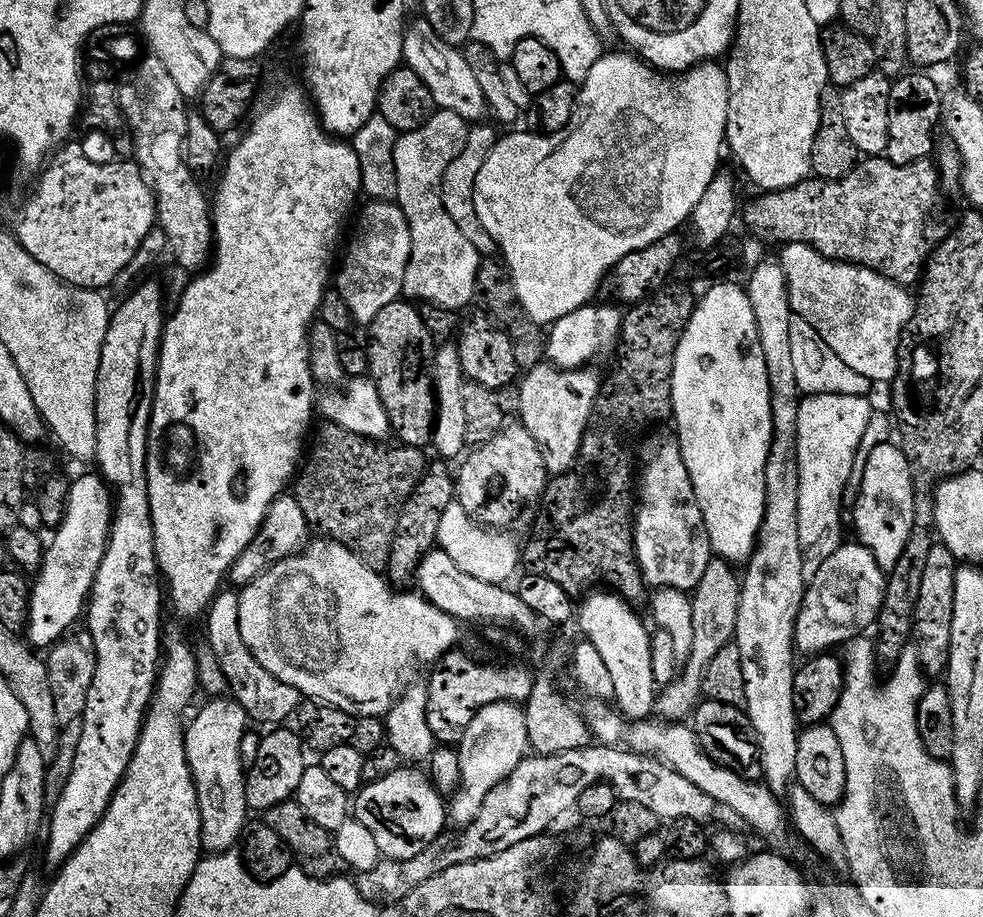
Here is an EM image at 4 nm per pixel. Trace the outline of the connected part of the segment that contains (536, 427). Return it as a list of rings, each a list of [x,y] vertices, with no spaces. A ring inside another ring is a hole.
[[[541,362],[519,377],[518,420],[544,453],[544,465],[549,473],[563,474],[577,463],[584,434],[590,427],[592,403],[598,400],[602,388],[601,377],[599,380],[590,369],[588,366],[563,369],[551,362]]]

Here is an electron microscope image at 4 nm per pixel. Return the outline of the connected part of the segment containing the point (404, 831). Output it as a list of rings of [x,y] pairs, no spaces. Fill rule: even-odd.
[[[402,766],[394,770],[394,774],[386,774],[386,778],[378,778],[365,783],[355,797],[354,804],[360,807],[359,815],[368,824],[370,834],[378,844],[381,857],[390,860],[414,858],[433,840],[441,835],[446,824],[446,804],[441,793],[423,771],[415,772],[415,767]],[[357,799],[357,800],[356,800]],[[372,820],[377,820],[375,824]]]

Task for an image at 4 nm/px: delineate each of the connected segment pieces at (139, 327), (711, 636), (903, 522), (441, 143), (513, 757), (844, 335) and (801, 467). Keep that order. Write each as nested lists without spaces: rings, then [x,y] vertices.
[[[152,280],[142,283],[137,283],[121,299],[125,300],[111,309],[98,361],[94,390],[94,422],[97,423],[94,464],[114,493],[114,511],[108,545],[86,605],[86,630],[94,638],[96,669],[80,716],[82,738],[78,750],[74,750],[70,778],[66,778],[62,794],[55,797],[56,805],[53,808],[51,805],[46,820],[48,841],[44,844],[44,856],[53,866],[64,863],[108,809],[136,749],[162,660],[162,580],[160,576],[156,577],[156,544],[152,540],[152,515],[144,467],[148,457],[148,423],[156,389],[156,360],[160,356],[160,336],[166,319],[166,296],[159,283],[156,285]]]
[[[713,558],[706,566],[706,574],[698,582],[698,586],[691,589],[692,617],[694,618],[694,642],[690,642],[690,654],[683,657],[682,671],[670,684],[663,685],[655,693],[655,715],[664,722],[680,722],[695,709],[702,696],[704,671],[710,666],[710,658],[722,650],[736,635],[736,619],[738,618],[738,602],[740,601],[741,577],[732,573],[733,565],[723,558]]]
[[[899,443],[876,444],[869,450],[868,457],[866,456],[867,452],[858,472],[860,493],[856,496],[856,509],[852,512],[852,524],[856,527],[855,539],[868,547],[870,554],[874,554],[874,558],[880,563],[881,568],[891,570],[898,562],[898,558],[903,556],[904,547],[910,538],[912,528],[916,524],[914,522],[914,498],[916,495],[912,489],[912,475],[906,454]]]
[[[441,108],[422,126],[397,135],[392,159],[394,202],[402,210],[410,226],[410,258],[406,262],[403,295],[416,302],[460,310],[477,295],[476,271],[481,253],[458,230],[458,225],[442,206],[440,183],[442,173],[462,150],[468,137],[469,121]]]
[[[511,700],[482,705],[458,741],[460,757],[460,786],[450,800],[450,820],[463,826],[480,812],[486,794],[503,783],[529,751],[526,718],[523,707]]]
[[[786,244],[779,249],[778,259],[788,279],[788,301],[795,315],[806,318],[814,330],[850,366],[858,370],[870,382],[876,380],[891,381],[900,367],[900,341],[916,312],[913,293],[905,285],[886,278],[880,272],[863,268],[860,264],[847,264],[845,260],[831,260],[809,244]]]
[[[846,394],[805,395],[801,399],[796,423],[796,469],[798,538],[805,549],[841,539],[840,499],[861,455],[860,444],[872,414],[870,401],[869,397]]]

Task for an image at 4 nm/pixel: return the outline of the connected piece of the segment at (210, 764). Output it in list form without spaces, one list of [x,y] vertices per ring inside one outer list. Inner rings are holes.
[[[208,698],[196,712],[196,717],[187,721],[184,730],[184,749],[186,762],[192,771],[192,781],[198,794],[198,810],[200,811],[200,842],[203,851],[208,854],[227,852],[239,841],[240,831],[244,829],[250,816],[246,802],[246,765],[240,760],[240,743],[250,721],[243,706],[231,698]]]

